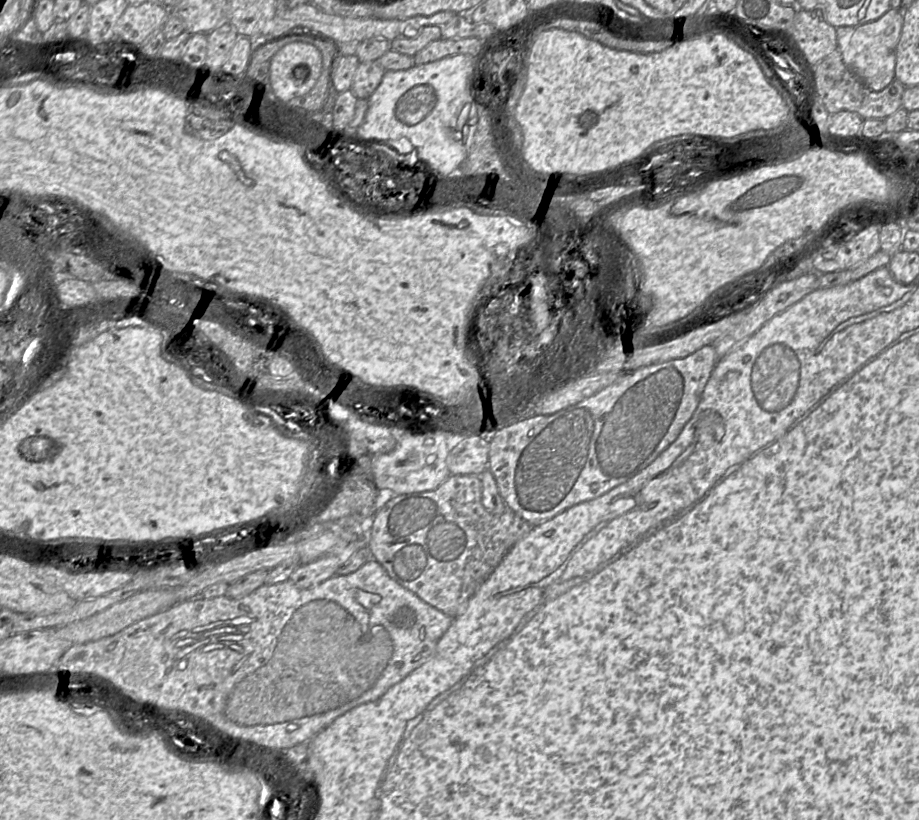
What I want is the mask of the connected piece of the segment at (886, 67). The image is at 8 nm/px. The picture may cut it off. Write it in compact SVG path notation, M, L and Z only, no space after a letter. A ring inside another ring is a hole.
M890 8L880 18L855 27L848 46L842 51L845 65L873 91L881 91L895 79L896 46L903 25L903 11Z

